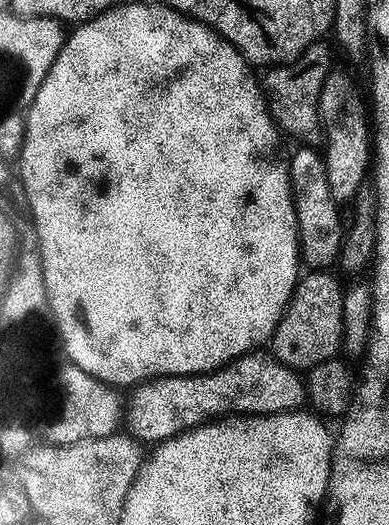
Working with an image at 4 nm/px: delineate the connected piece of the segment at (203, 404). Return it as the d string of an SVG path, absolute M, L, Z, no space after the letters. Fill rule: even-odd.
M269 351L245 353L210 373L187 377L156 377L133 390L126 403L124 423L135 440L158 445L196 426L231 415L259 417L265 413L290 413L307 404L303 374L280 363Z

